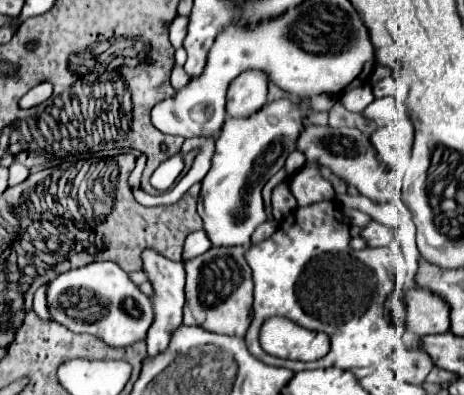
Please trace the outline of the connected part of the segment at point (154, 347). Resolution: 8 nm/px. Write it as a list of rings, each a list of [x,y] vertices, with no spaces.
[[[145,249],[141,257],[143,257],[143,271],[145,271],[149,283],[153,285],[151,303],[153,303],[155,319],[153,319],[153,323],[151,323],[149,331],[147,331],[147,339],[145,339],[145,343],[147,343],[147,353],[153,357],[153,355],[161,353],[163,349],[167,349],[171,333],[173,333],[173,331],[181,325],[181,321],[183,321],[185,269],[183,269],[183,263],[175,263],[175,261],[163,257],[161,253],[157,253],[155,249]]]

